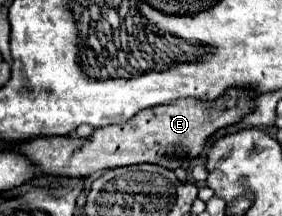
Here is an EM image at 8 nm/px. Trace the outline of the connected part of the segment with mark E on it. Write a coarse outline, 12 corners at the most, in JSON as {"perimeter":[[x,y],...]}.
{"perimeter":[[255,93],[143,109],[87,139],[21,143],[43,173],[155,163],[177,169],[215,131],[255,111]]}

